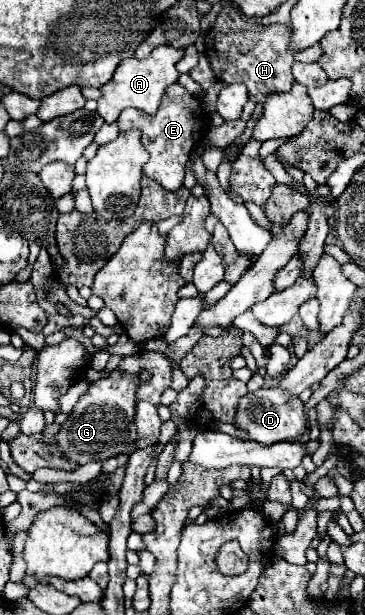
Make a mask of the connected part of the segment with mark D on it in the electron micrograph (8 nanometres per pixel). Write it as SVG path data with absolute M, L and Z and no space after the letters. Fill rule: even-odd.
M261 388L253 394L245 394L241 398L241 404L237 408L237 428L247 430L249 440L255 440L259 444L275 444L281 440L293 440L303 436L307 428L307 414L301 400L289 400L279 388Z

